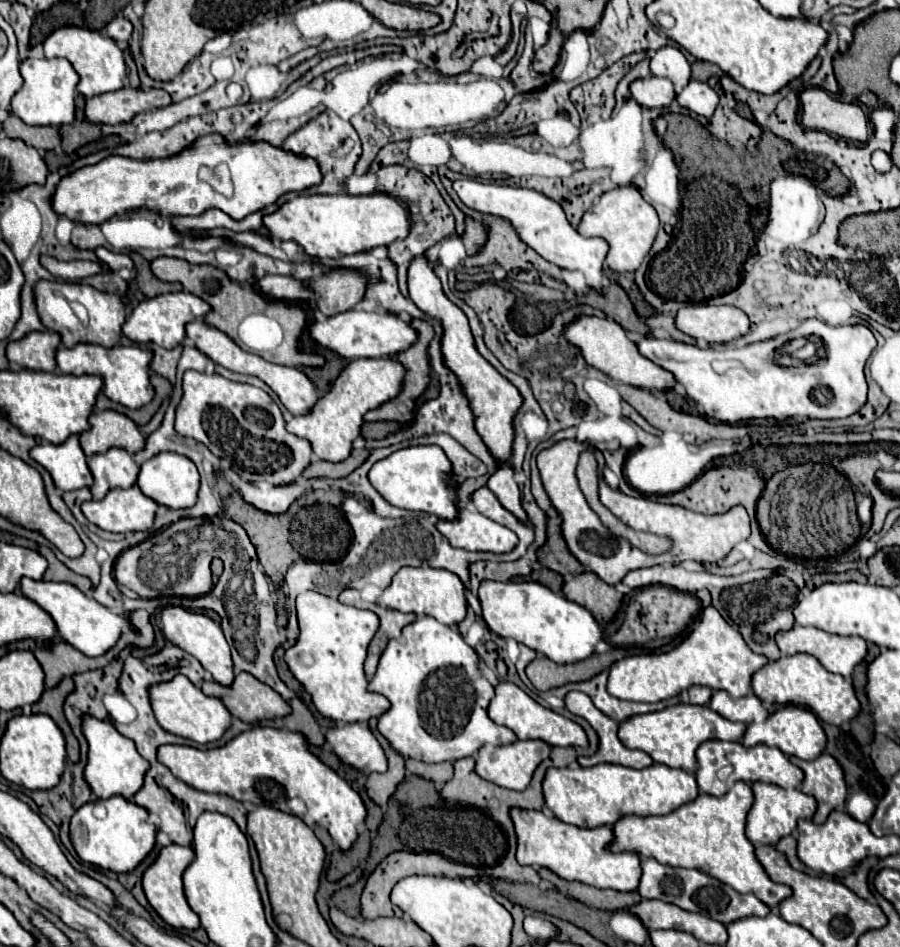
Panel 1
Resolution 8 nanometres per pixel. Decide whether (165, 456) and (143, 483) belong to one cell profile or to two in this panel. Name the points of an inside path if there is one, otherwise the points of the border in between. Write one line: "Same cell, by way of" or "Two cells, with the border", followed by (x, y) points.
Same cell, by way of (159, 473)

